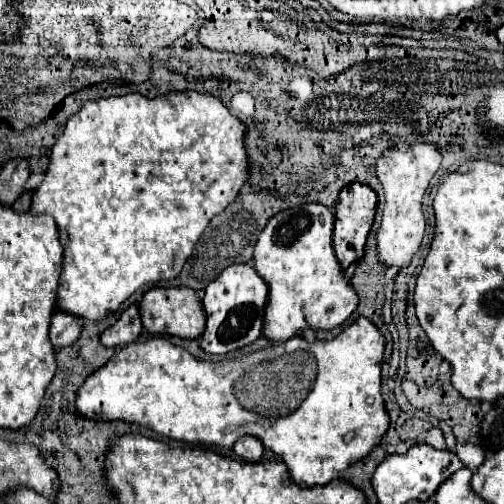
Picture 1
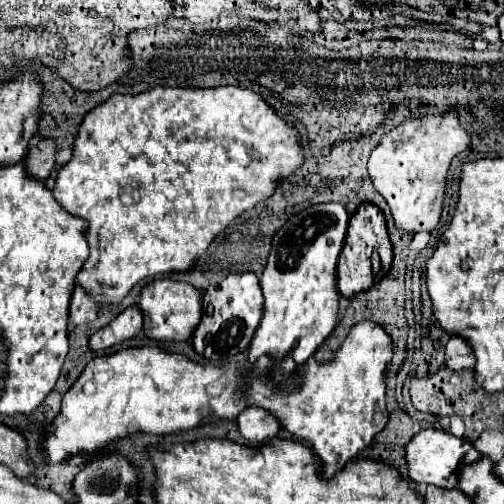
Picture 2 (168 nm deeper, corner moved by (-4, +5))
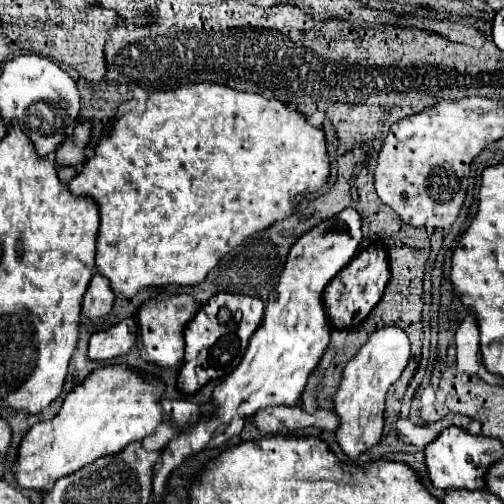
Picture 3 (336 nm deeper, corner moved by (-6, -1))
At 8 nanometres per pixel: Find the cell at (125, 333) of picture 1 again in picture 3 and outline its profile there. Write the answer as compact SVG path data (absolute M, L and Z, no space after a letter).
M124 318L122 322L118 322L116 326L112 326L108 330L94 332L90 338L88 356L96 362L124 356L134 346L136 332L138 332L138 326L136 326L134 318Z

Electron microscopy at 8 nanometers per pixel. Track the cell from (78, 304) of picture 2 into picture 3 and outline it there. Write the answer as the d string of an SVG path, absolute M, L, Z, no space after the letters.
M94 276L82 300L82 316L96 320L104 318L114 302L114 292L108 288L108 280L104 276Z

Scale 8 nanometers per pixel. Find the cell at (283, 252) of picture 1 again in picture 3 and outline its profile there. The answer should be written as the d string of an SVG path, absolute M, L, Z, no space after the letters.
M346 208L342 210L340 214L320 222L318 226L310 228L308 232L304 232L290 248L288 252L288 258L286 258L286 264L284 264L284 270L280 274L280 280L276 284L276 288L272 290L268 302L266 302L266 312L264 312L264 318L262 318L262 324L260 328L252 334L252 340L250 340L250 346L242 358L242 362L238 364L238 368L224 380L222 386L216 386L214 394L212 394L212 402L218 406L216 414L210 416L210 418L200 418L198 424L190 426L188 430L184 430L182 434L178 434L176 438L172 438L164 452L162 452L162 468L158 470L158 474L154 476L154 492L164 492L166 488L166 480L168 480L168 474L178 468L184 458L188 454L196 454L204 448L216 448L216 446L222 446L224 442L228 442L232 436L238 436L244 428L244 418L246 416L252 416L256 410L260 408L266 408L266 406L278 406L278 404L288 404L288 406L296 406L304 386L306 386L306 380L308 380L308 374L312 372L314 366L318 366L324 350L328 348L328 342L330 342L330 336L332 336L332 324L328 320L328 314L326 314L326 308L324 308L324 300L322 300L322 294L324 294L324 288L328 286L328 282L352 260L352 256L358 252L360 244L362 244L362 218L360 214L354 210L354 208Z

